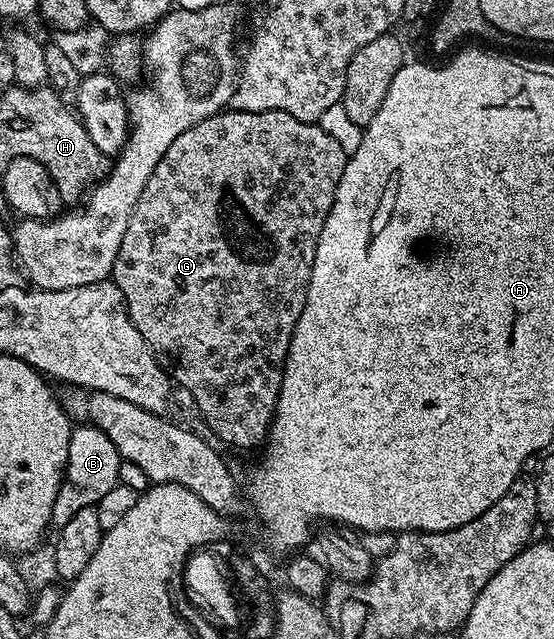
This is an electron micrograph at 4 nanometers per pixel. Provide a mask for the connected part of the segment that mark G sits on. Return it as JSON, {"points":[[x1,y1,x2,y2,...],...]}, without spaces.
{"points":[[227,108,220,114,208,116,208,120,200,120,200,124,188,128,188,132,180,132,180,136,176,136,172,144,168,144,168,152,160,156,156,172,152,172,148,184,144,184,140,200,136,200,132,220,128,220,128,229,125,230,124,240,120,244,120,252,116,252,112,281,124,296,126,311,132,324,136,324,136,332,144,336,150,351,164,364,171,379,177,385,179,382,190,393,190,398,198,405,207,428,220,441,227,442,230,446,261,447,267,441,274,419,274,406,280,396,282,371,286,369,292,332,300,320,300,312,304,308,308,292,316,244,320,240,324,220,328,220,328,212,336,196,336,184,340,184,347,157,344,148,340,148,340,144,333,136,328,136,328,132,324,132,321,125,296,120,296,116,288,116,288,112,244,112]]}

